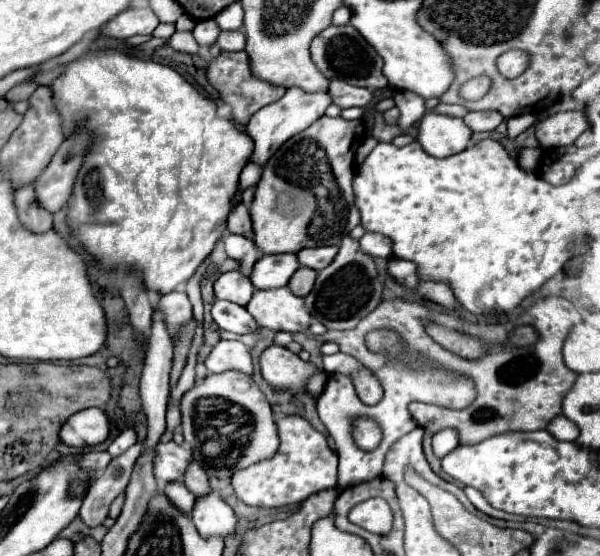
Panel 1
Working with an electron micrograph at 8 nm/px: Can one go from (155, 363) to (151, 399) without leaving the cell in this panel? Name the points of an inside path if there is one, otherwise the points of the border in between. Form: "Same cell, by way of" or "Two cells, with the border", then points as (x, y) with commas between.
Same cell, by way of (154, 381)

